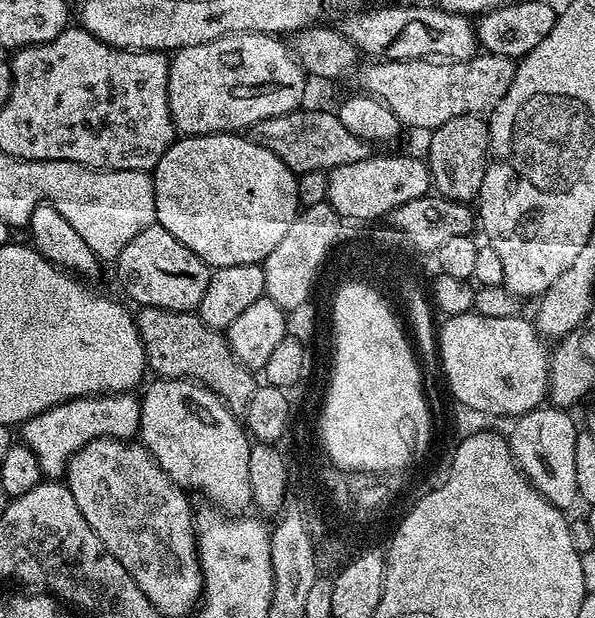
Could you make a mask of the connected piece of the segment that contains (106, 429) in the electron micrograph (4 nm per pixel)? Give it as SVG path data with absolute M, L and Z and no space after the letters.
M135 393L90 394L87 398L75 398L58 404L22 424L23 445L38 456L41 475L48 480L65 477L68 461L95 438L123 438L132 440L140 432L140 398Z

